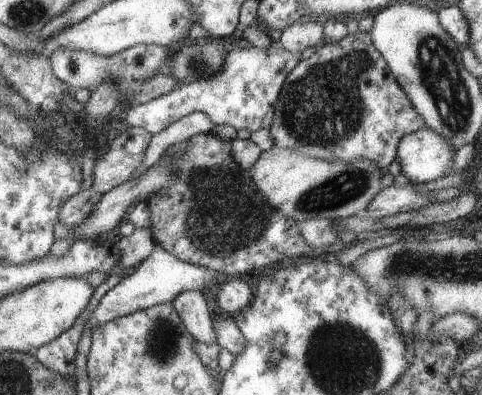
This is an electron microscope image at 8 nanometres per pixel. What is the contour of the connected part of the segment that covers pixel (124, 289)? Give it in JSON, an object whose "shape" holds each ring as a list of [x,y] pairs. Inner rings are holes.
{"shape":[[[160,246],[144,260],[136,269],[125,273],[122,281],[116,284],[112,290],[108,290],[90,318],[85,327],[91,330],[99,324],[103,324],[128,314],[148,309],[149,307],[161,304],[172,303],[176,296],[185,291],[204,292],[206,288],[220,284],[223,276],[213,269],[180,261],[165,252]]]}

